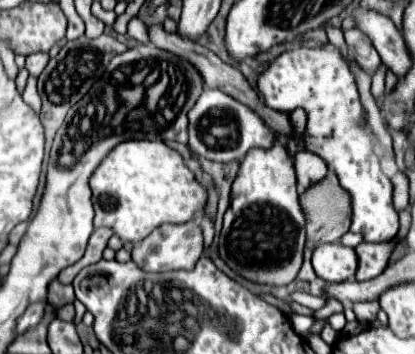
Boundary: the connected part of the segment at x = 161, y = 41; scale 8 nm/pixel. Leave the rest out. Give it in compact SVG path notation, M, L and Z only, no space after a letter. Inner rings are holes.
M150 26L150 40L152 40L154 46L158 46L158 48L162 48L162 50L166 50L166 52L172 52L172 54L184 58L184 60L188 60L188 62L200 72L200 76L202 76L202 80L204 80L204 84L206 84L208 88L222 90L222 92L230 94L232 98L236 98L238 102L244 102L248 108L256 110L256 112L268 122L268 126L276 126L276 130L280 130L280 134L288 136L288 134L292 132L288 114L276 114L276 110L268 110L268 108L258 100L258 94L250 88L250 84L246 82L246 78L242 76L242 72L240 72L238 68L234 68L234 66L222 62L222 60L220 60L214 52L210 52L208 48L204 48L204 46L200 46L200 44L194 44L194 42L188 42L188 40L180 38L178 34L166 34L162 26Z

